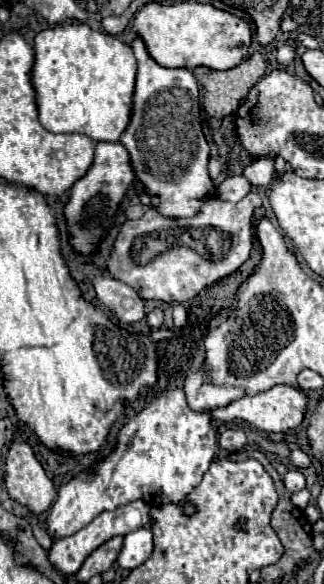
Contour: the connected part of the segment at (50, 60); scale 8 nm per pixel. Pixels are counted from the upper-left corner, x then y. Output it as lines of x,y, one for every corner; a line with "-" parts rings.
78,22
78,24
58,24
52,28
46,28
42,32
38,32
34,36
34,64
32,64
32,86
36,92
36,108
38,108
38,120
40,124
50,130
50,132
62,132
62,134
70,134
70,132
78,132
84,134
92,140
104,140
104,142
118,142
122,132
126,130
128,122
130,122
130,108
132,108
132,94
134,94
134,78
136,78
136,58
132,54
132,48
128,44
122,44
118,38
100,32
100,30
92,30
88,24

